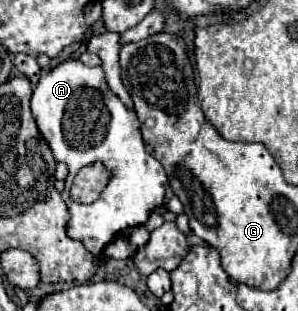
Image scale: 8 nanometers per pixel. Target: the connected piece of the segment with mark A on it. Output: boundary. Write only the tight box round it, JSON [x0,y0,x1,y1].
[31,60,169,256]

